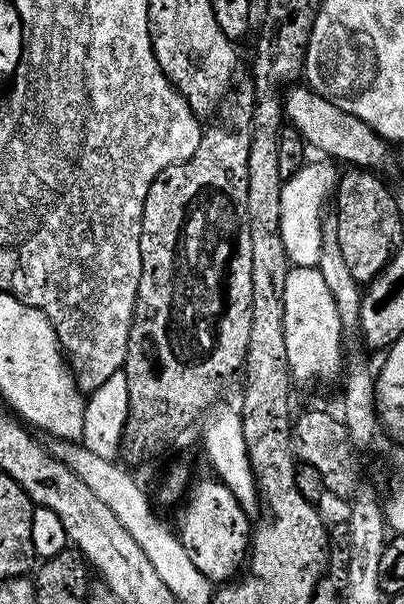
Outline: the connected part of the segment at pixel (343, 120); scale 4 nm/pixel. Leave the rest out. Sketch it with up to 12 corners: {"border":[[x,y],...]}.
{"border":[[309,86],[284,115],[313,150],[378,169],[387,140]]}

